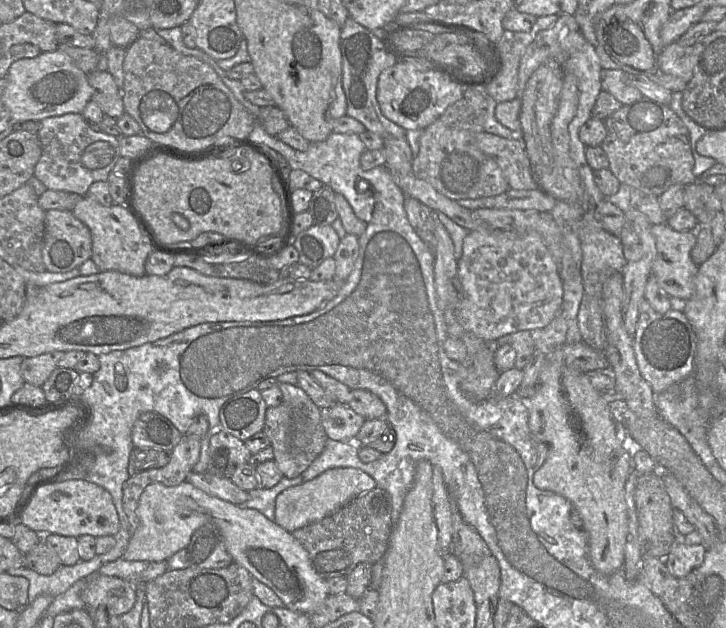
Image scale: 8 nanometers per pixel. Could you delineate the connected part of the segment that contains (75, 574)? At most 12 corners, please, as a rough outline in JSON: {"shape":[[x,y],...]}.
{"shape":[[115,544],[104,554],[50,576],[27,567],[7,571],[29,581],[28,603],[41,595],[57,597],[106,563],[122,558]]}

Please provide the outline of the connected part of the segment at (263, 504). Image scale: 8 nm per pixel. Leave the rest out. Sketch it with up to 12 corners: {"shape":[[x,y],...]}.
{"shape":[[283,478],[271,488],[249,491],[239,506],[256,509],[275,522],[278,494],[304,480]]}

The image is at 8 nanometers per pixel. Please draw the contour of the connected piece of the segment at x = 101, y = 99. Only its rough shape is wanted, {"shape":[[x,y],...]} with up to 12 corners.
{"shape":[[96,69],[87,76],[91,99],[104,114],[125,113],[122,88],[111,73]]}

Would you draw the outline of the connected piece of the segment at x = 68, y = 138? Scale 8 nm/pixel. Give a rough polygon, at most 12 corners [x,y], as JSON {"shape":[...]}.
{"shape":[[81,113],[41,120],[33,176],[86,195],[121,157]]}

